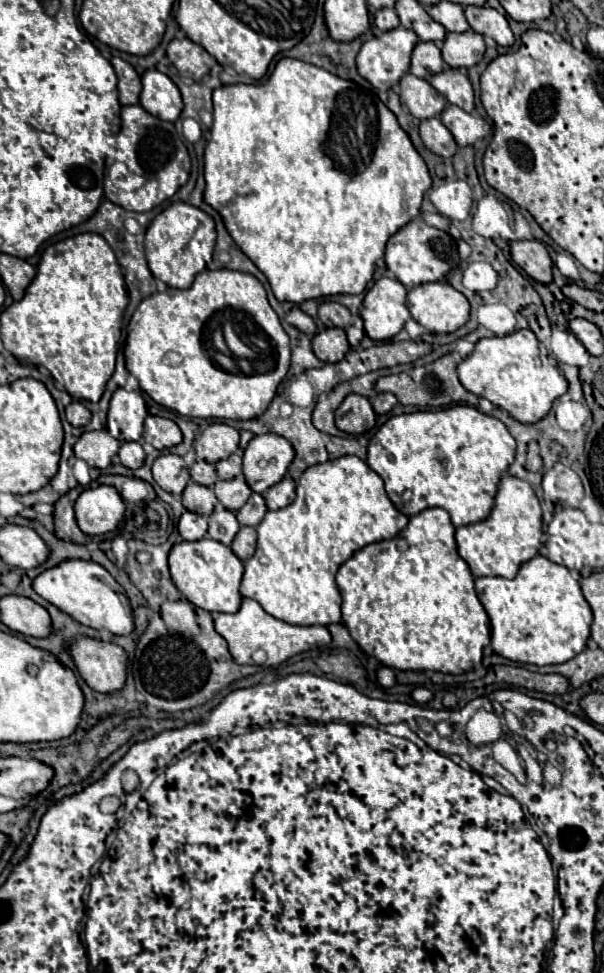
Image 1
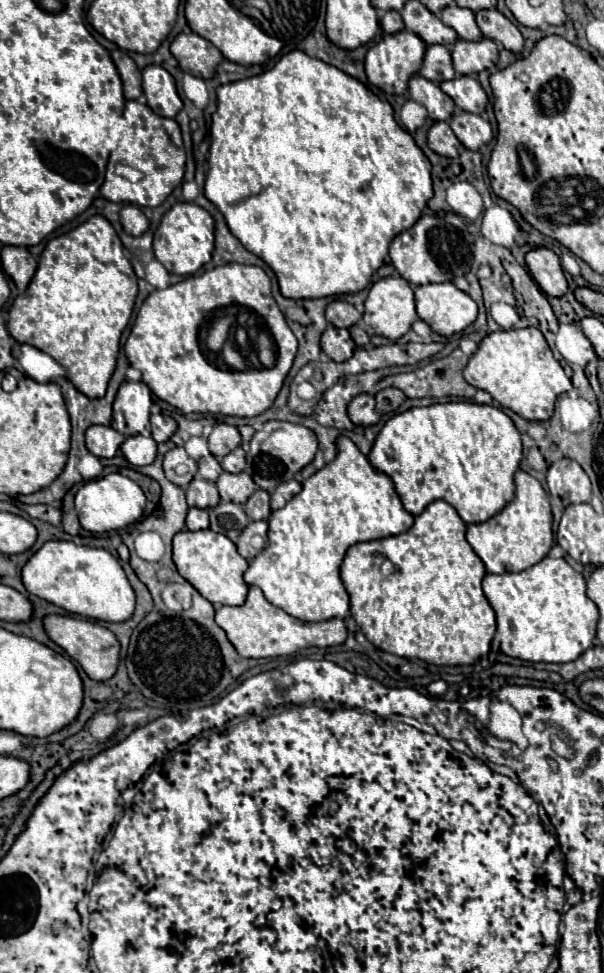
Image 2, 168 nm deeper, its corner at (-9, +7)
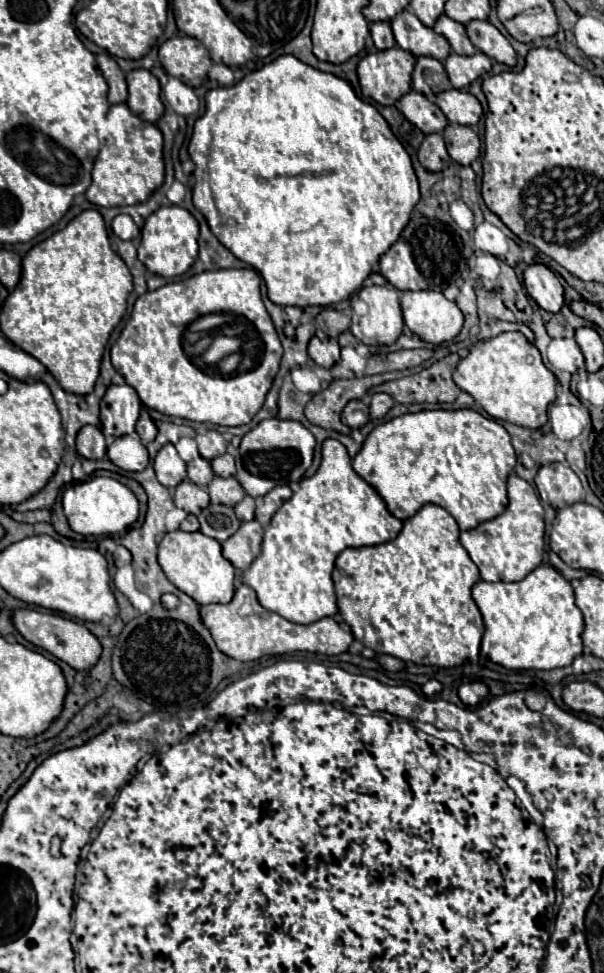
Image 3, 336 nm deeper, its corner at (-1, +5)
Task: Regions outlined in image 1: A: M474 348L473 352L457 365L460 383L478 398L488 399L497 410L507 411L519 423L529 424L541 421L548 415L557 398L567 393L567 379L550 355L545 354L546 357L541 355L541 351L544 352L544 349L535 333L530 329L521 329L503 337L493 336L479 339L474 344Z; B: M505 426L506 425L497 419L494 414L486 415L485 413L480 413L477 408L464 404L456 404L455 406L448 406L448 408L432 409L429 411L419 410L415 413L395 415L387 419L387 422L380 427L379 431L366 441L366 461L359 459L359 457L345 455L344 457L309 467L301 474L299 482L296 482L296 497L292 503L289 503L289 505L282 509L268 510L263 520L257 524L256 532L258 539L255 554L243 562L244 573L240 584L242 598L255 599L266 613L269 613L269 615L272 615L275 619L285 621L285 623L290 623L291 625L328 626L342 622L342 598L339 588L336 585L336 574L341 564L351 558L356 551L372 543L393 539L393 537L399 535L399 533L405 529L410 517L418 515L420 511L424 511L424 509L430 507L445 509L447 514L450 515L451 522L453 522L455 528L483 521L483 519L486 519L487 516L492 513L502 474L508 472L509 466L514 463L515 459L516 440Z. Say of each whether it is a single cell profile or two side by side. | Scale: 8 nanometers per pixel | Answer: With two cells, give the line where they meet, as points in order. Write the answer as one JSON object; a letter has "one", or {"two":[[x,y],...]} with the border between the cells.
{"A":"one","B":{"two":[[366,461],[366,464],[382,481],[384,491],[390,501],[408,518]]}}

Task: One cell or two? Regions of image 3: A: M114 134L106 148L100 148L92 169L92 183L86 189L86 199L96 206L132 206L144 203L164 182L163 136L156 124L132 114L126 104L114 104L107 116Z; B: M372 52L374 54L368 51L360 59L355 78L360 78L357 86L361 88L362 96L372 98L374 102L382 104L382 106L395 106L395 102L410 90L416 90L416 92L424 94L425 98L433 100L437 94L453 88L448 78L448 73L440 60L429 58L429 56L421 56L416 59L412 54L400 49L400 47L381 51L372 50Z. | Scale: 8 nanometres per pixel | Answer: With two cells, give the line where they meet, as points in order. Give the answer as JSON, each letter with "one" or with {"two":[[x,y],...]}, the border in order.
{"A":"one","B":{"two":[[417,59],[410,77],[413,89]]}}

